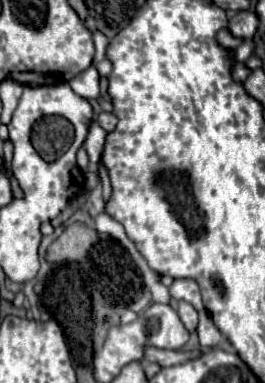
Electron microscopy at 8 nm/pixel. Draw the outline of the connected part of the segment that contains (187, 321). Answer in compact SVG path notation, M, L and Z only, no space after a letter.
M179 301L177 313L179 313L183 325L185 325L189 331L195 331L195 329L197 329L197 311L195 311L187 301Z

